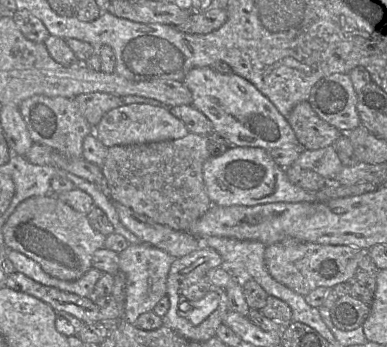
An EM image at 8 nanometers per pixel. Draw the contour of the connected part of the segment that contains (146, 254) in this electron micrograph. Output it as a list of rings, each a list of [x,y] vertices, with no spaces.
[[[147,243],[129,244],[119,254],[119,270],[127,279],[127,295],[123,317],[134,324],[138,317],[152,311],[158,301],[167,295],[167,278],[174,258],[165,251]]]

